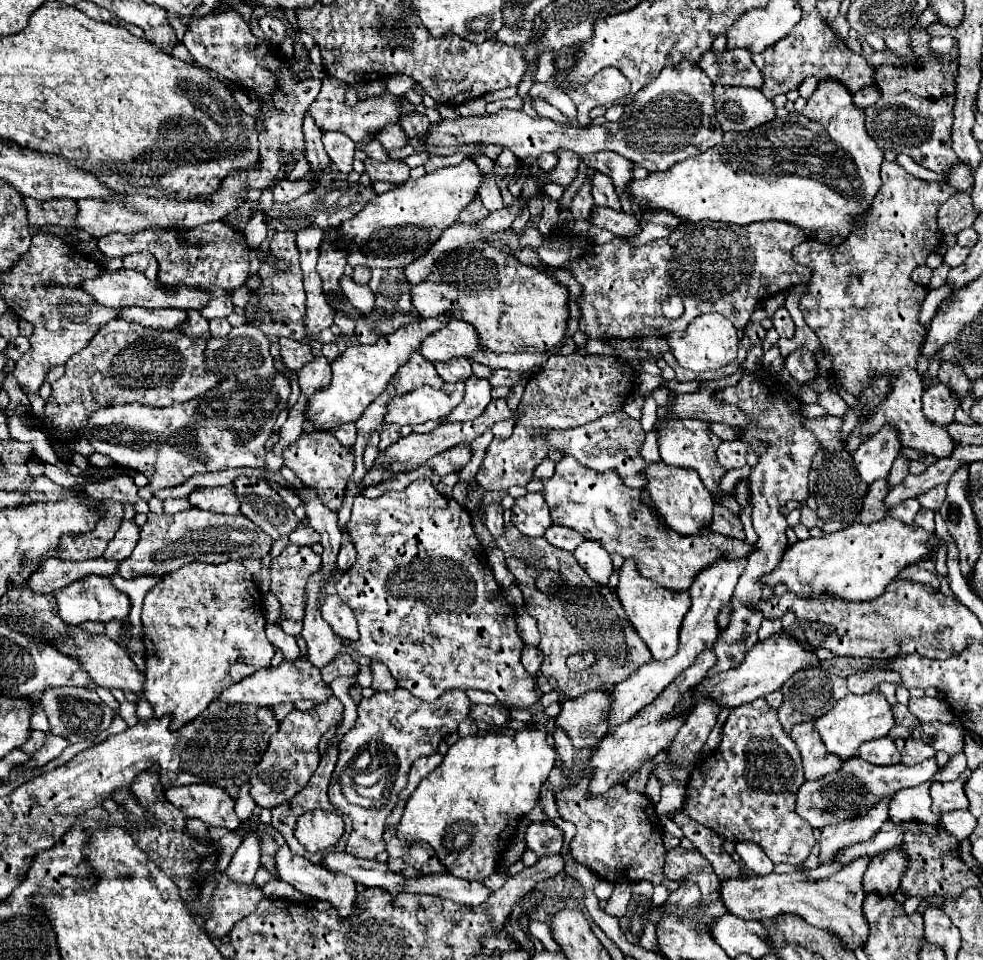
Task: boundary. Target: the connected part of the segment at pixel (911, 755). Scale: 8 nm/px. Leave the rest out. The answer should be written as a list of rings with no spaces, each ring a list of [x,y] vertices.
[[[907,739],[905,747],[901,749],[901,763],[903,765],[915,765],[921,763],[929,757],[935,755],[935,749],[931,749],[931,745],[923,743],[923,741],[915,741],[915,739]]]

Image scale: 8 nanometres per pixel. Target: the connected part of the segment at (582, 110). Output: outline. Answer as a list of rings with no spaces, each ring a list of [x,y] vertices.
[[[606,67],[596,73],[591,81],[579,89],[571,89],[569,97],[577,107],[577,121],[581,127],[589,127],[589,111],[599,105],[615,103],[629,93],[629,81],[615,67]]]

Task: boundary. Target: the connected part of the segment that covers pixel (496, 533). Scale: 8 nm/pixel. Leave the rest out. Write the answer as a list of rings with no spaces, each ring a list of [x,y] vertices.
[[[491,503],[491,505],[487,505],[485,509],[483,509],[483,513],[485,513],[485,525],[489,527],[489,531],[491,531],[491,535],[493,535],[493,543],[491,543],[491,549],[495,549],[497,545],[495,545],[495,541],[501,537],[501,533],[503,533],[503,507],[499,505],[499,503]]]

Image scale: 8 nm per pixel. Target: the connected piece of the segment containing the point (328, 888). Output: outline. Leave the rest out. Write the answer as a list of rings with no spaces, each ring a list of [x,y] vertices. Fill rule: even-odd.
[[[287,845],[279,847],[275,859],[277,859],[277,875],[279,875],[279,879],[293,885],[297,891],[301,891],[307,897],[331,903],[339,911],[339,919],[349,919],[353,915],[355,903],[357,903],[357,891],[355,891],[355,881],[351,881],[351,877],[335,875],[335,873],[327,871],[323,865],[315,865],[315,863],[307,861],[305,857],[293,855]]]

